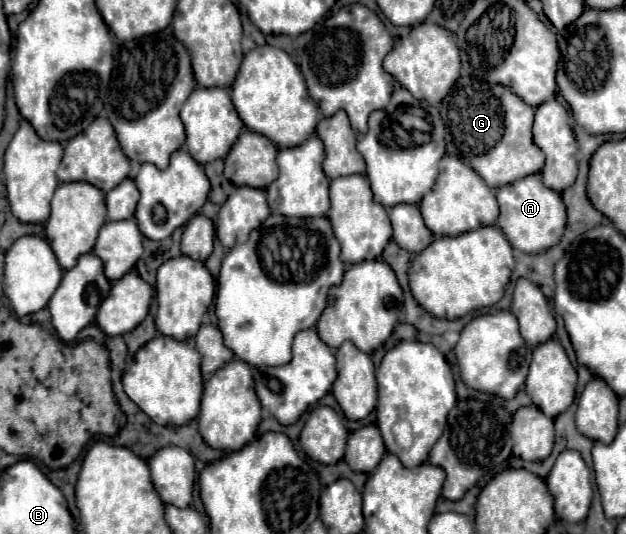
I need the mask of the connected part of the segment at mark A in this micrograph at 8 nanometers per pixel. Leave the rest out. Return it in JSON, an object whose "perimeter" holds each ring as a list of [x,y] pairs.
{"perimeter":[[[538,173],[500,187],[496,191],[496,199],[500,203],[498,227],[514,249],[524,253],[542,253],[560,243],[566,227],[566,207],[562,203],[562,195],[546,187]]]}

